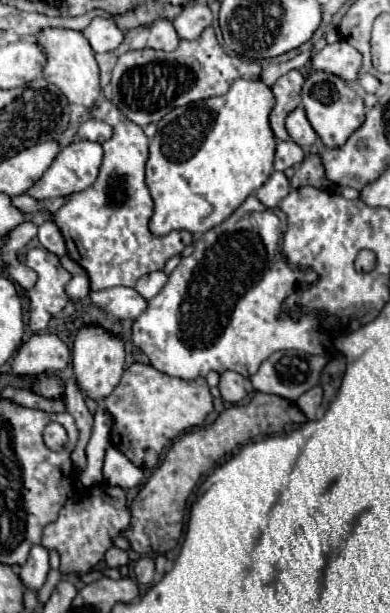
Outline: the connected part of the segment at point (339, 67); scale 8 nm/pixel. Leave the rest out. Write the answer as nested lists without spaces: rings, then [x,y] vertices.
[[[340,40],[336,44],[326,44],[318,54],[312,56],[314,72],[328,72],[346,82],[358,80],[358,72],[362,66],[362,56],[356,48]]]

